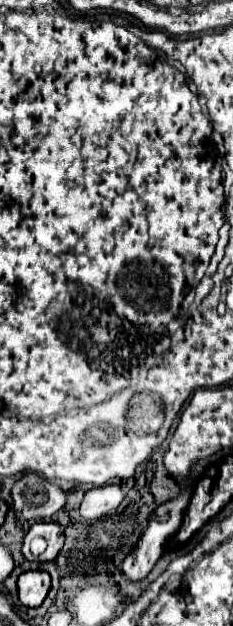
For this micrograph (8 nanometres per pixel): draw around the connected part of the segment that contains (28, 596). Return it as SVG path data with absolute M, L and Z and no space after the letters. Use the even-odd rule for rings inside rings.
M26 571L18 577L18 597L26 607L42 605L48 589L50 575L46 571Z

